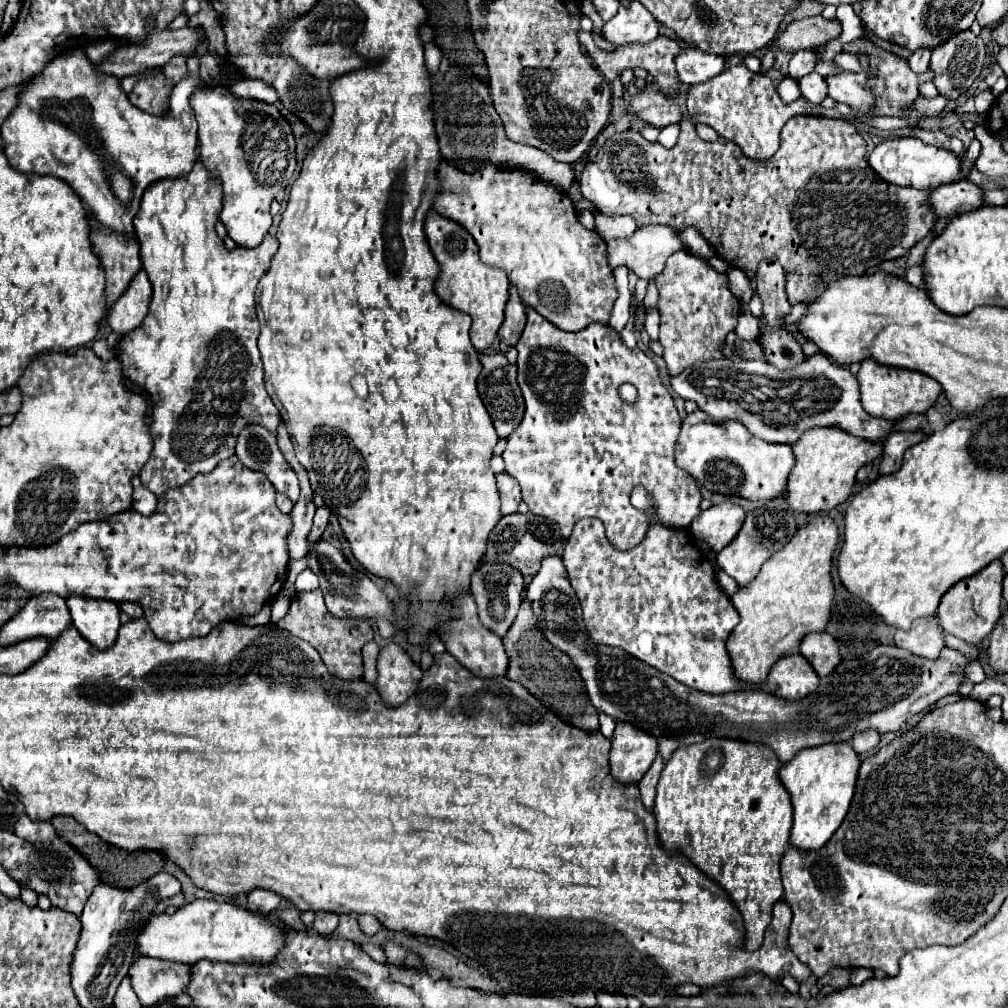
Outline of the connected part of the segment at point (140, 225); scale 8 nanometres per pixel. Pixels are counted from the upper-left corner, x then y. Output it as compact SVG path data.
M197 158L187 176L163 178L151 184L133 220L141 264L153 284L153 300L143 324L121 338L115 354L123 364L125 376L143 386L151 396L153 452L139 478L157 496L185 486L197 474L211 472L221 460L233 456L237 436L247 426L261 424L275 432L281 424L279 410L263 386L263 366L257 350L259 322L255 312L255 288L277 252L277 238L267 234L253 250L227 250L215 232L219 210L221 182Z

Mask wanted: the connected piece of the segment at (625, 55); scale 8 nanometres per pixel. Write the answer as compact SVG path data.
M581 30L581 32L579 32L579 42L581 42L581 46L583 46L585 50L589 50L589 56L593 56L595 66L603 72L603 76L609 78L609 82L613 82L615 78L619 78L623 70L641 66L641 68L645 68L645 70L649 72L649 76L653 76L653 78L659 82L659 88L663 88L663 94L667 94L667 96L671 96L671 98L677 98L677 96L679 96L681 84L679 84L679 76L675 74L675 56L679 54L681 46L679 46L677 40L667 38L667 36L659 36L659 38L655 38L653 42L647 44L625 44L625 46L616 47L615 50L611 50L611 52L605 52L605 50L601 50L601 48L595 46L591 32Z

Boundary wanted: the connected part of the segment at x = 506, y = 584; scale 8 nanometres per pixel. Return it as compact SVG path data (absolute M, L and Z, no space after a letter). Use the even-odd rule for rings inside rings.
M481 562L479 570L475 570L475 574L471 576L471 594L477 602L479 620L483 622L483 626L487 626L491 632L495 632L501 638L507 634L509 626L513 624L513 620L519 612L519 606L521 606L521 596L525 590L527 590L525 576L507 564L485 564L485 562Z

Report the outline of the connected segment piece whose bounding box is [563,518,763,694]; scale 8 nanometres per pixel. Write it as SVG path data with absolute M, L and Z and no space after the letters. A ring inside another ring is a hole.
M585 518L573 528L563 552L563 562L567 566L571 586L581 602L585 628L593 644L621 646L625 652L653 668L659 668L681 684L709 694L727 694L741 688L759 690L763 686L735 678L727 654L727 638L739 624L739 612L731 604L729 596L719 588L713 564L701 556L689 532L665 528L653 522L643 542L629 552L615 550L603 534L603 522L597 518Z

